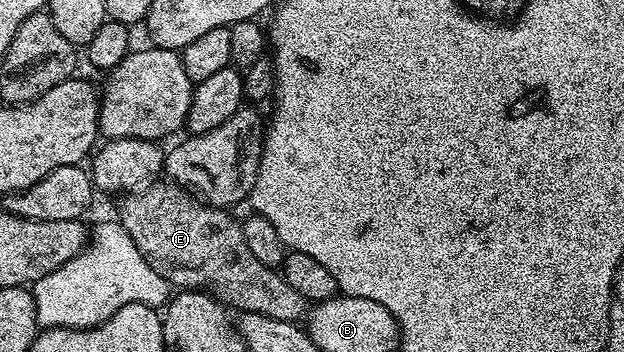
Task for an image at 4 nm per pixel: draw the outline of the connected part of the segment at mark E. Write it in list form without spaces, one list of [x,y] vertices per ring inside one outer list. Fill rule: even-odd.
[[[152,183],[126,194],[119,205],[117,220],[129,231],[133,243],[145,255],[149,267],[176,290],[210,291],[224,305],[240,314],[269,315],[269,319],[302,322],[309,303],[283,277],[279,269],[265,267],[249,251],[243,226],[223,207],[208,207],[188,190],[174,184]]]

